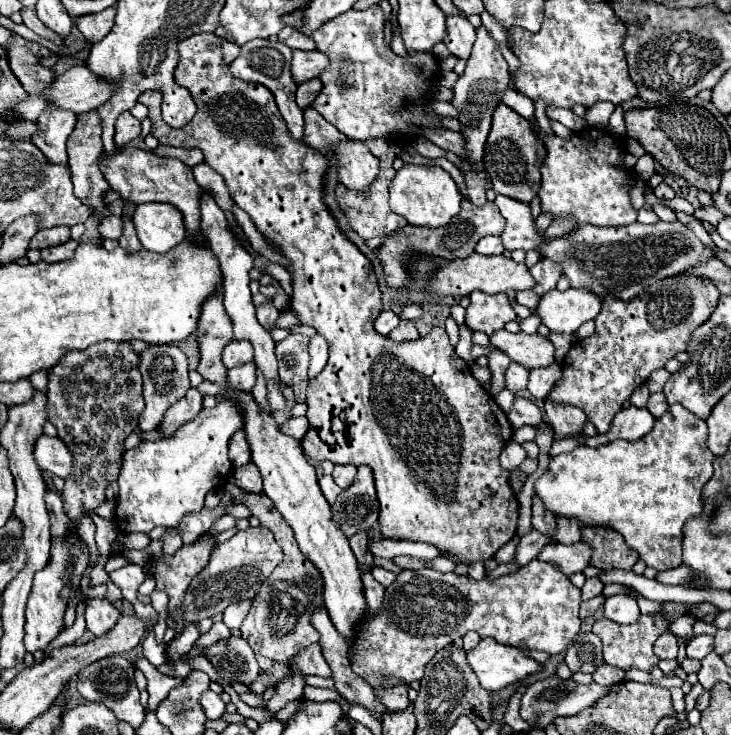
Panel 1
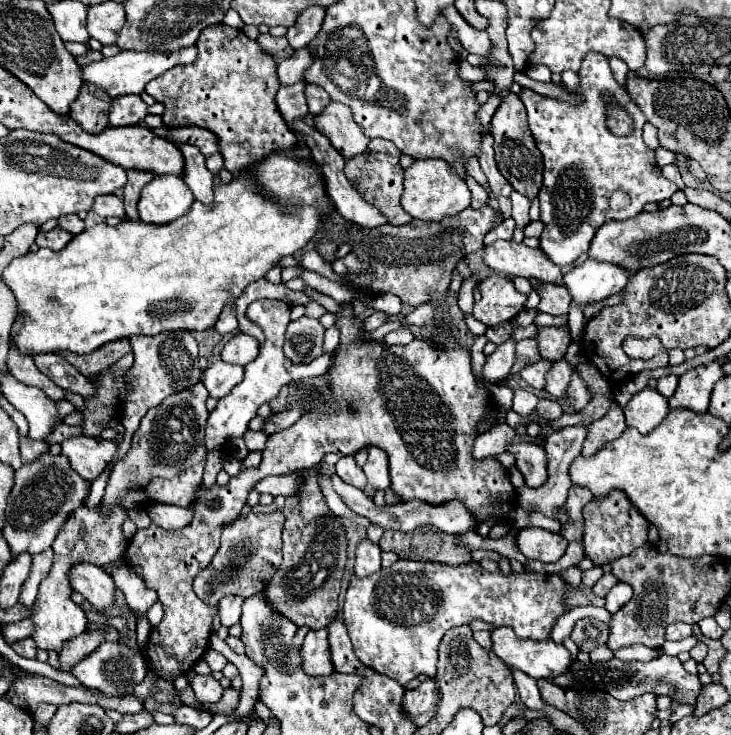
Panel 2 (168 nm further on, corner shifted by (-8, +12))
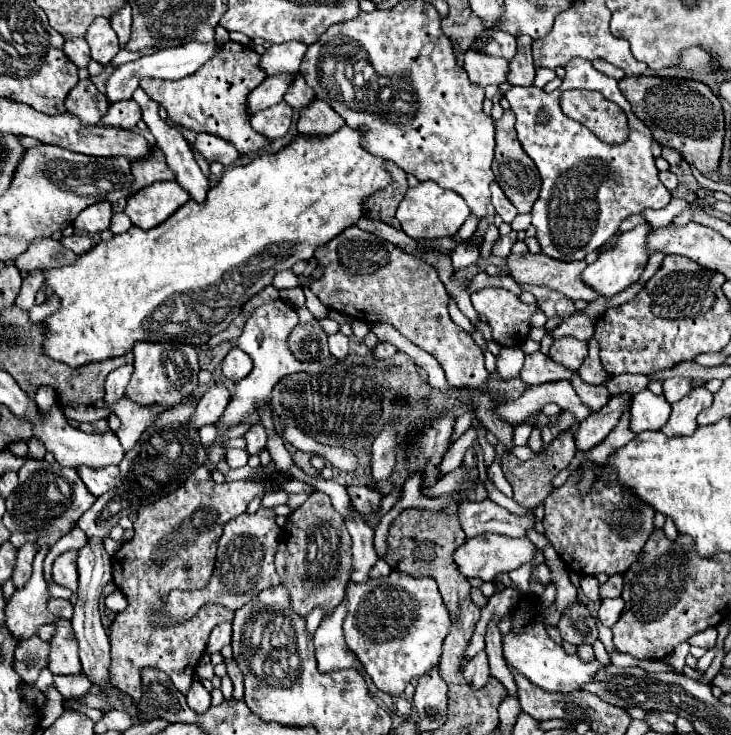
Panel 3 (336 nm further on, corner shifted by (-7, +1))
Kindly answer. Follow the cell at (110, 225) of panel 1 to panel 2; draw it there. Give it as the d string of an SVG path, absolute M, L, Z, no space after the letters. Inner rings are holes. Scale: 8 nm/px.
M108 194L108 196L98 196L92 210L102 216L102 218L108 218L108 216L118 216L118 218L124 218L124 204L120 198L116 198L114 194Z

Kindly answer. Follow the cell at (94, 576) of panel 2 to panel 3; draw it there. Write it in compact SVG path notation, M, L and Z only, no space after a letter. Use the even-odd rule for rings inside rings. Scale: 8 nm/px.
M71 549L53 561L53 581L61 587L69 587L73 593L77 591L77 553L77 549Z

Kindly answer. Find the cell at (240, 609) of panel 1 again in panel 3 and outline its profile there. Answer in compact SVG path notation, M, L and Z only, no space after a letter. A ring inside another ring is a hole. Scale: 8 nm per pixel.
M221 623L217 627L213 627L211 635L209 635L209 641L207 641L207 647L205 651L211 655L211 653L217 653L221 651L221 647L229 645L229 635L231 635L231 623Z

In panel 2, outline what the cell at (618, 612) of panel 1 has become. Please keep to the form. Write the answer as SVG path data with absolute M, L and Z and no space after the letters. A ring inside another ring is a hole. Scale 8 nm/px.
M618 582L606 596L606 610L614 614L620 606L624 606L632 598L632 588L624 582Z

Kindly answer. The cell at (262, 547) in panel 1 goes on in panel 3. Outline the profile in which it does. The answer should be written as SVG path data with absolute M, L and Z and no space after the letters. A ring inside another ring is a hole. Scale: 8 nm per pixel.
M257 509L257 513L249 515L243 513L235 519L231 519L225 529L223 535L219 539L219 549L217 549L217 563L215 563L215 571L213 577L209 581L209 585L201 591L169 591L169 595L165 597L165 615L167 625L171 621L185 621L191 619L199 607L203 607L205 603L221 603L225 607L229 607L231 611L243 607L245 603L249 603L251 599L257 597L257 593L261 593L267 587L275 587L279 583L279 575L275 571L273 565L273 557L277 553L277 545L279 545L279 535L281 529L275 523L275 511L273 509Z

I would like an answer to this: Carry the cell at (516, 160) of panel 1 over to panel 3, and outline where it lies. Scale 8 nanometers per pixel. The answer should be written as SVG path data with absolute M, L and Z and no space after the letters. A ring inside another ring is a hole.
M505 111L503 117L499 121L495 121L495 129L497 129L497 135L495 135L497 147L495 147L495 159L493 159L495 181L499 183L499 187L507 195L507 199L517 207L519 213L529 213L535 199L539 197L539 189L541 189L539 171L515 137L515 115L511 111Z

